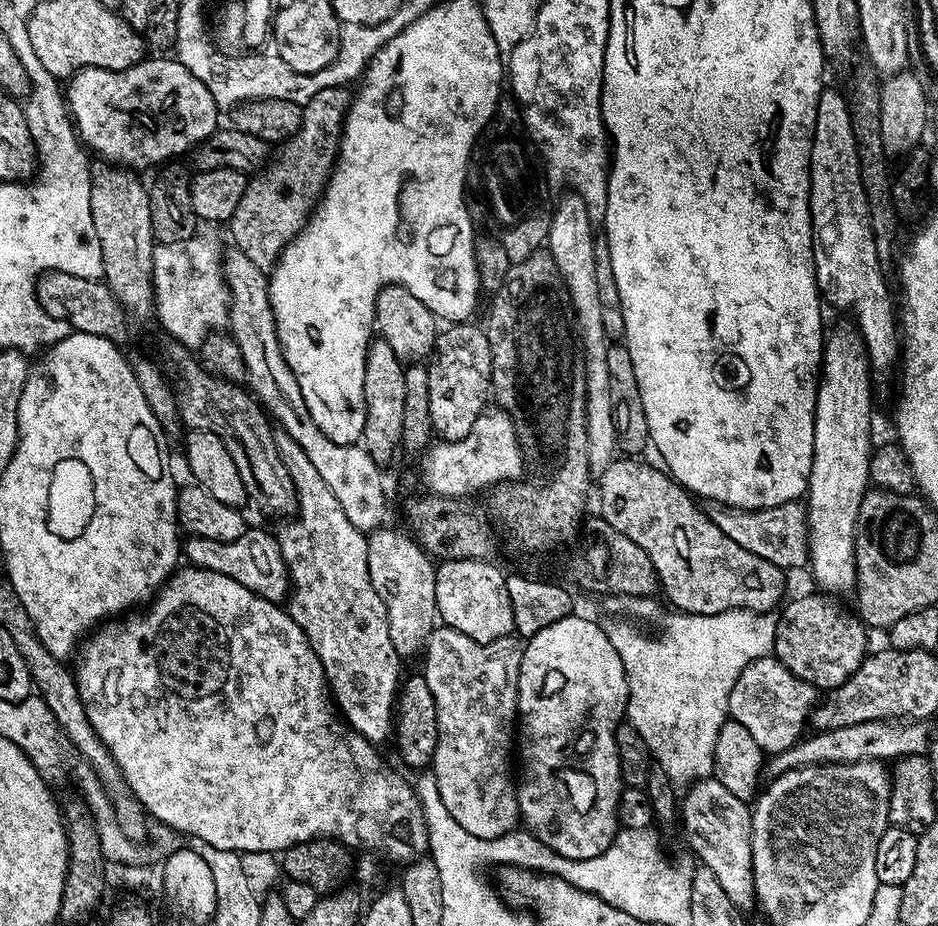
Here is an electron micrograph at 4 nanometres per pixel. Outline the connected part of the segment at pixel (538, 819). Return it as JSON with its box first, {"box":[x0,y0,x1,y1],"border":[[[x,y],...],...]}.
{"box":[516,614,628,860],"border":[[[573,614],[554,622],[554,626],[546,626],[546,630],[538,630],[538,634],[527,637],[522,654],[522,666],[518,678],[518,694],[516,695],[516,711],[518,713],[518,787],[516,797],[520,803],[520,818],[523,827],[537,836],[550,850],[560,855],[561,860],[585,860],[598,858],[602,850],[610,846],[610,842],[618,834],[616,807],[622,781],[620,779],[620,763],[616,749],[616,727],[622,723],[628,707],[628,675],[624,673],[622,658],[618,658],[618,650],[610,642],[607,631],[599,628],[592,620]]]}

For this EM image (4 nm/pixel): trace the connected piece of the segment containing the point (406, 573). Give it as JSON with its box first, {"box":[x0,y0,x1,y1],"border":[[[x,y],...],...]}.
{"box":[367,526,438,658],"border":[[[381,526],[374,532],[367,533],[368,537],[368,569],[370,570],[370,582],[382,598],[386,606],[386,618],[388,619],[388,629],[390,630],[390,642],[394,642],[394,650],[401,658],[408,658],[421,651],[427,645],[428,636],[433,628],[438,624],[438,613],[436,611],[436,595],[434,586],[436,585],[437,565],[433,557],[421,548],[415,539],[403,536],[400,532],[395,532],[389,526]]]}

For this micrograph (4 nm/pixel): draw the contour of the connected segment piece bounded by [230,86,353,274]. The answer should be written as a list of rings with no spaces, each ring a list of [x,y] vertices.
[[[344,86],[324,88],[303,105],[304,123],[290,139],[283,141],[280,157],[265,172],[257,171],[249,179],[246,194],[242,194],[238,210],[234,210],[230,227],[235,251],[246,254],[265,274],[271,273],[284,247],[304,229],[309,210],[315,209],[336,166],[344,117],[352,105],[353,93],[347,90]]]

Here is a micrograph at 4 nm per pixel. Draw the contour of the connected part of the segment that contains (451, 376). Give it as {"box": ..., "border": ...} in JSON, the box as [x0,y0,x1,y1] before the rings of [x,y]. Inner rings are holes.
{"box":[428,322,492,442],"border":[[[456,322],[439,333],[436,337],[435,349],[430,356],[428,373],[430,374],[430,422],[432,431],[441,441],[451,442],[458,438],[466,438],[470,430],[474,430],[474,422],[478,422],[478,414],[486,411],[490,404],[492,386],[492,355],[487,331],[483,327],[475,328],[472,322]]]}

